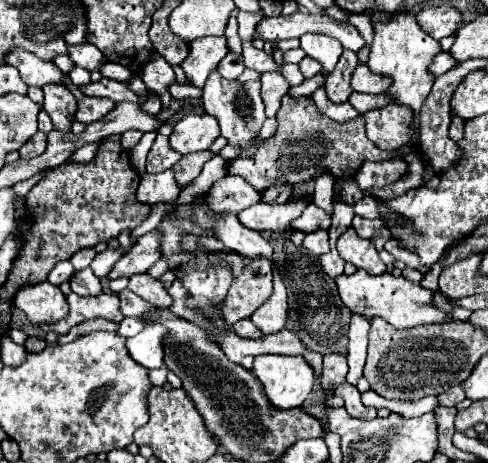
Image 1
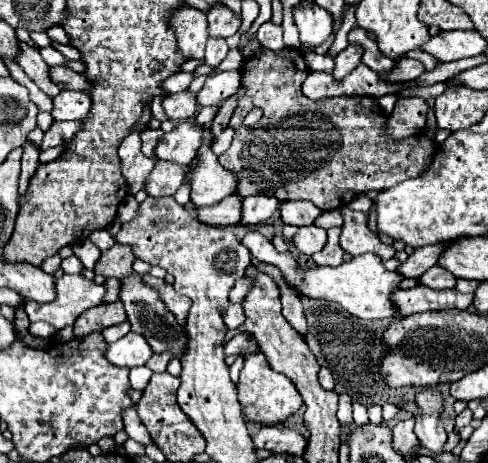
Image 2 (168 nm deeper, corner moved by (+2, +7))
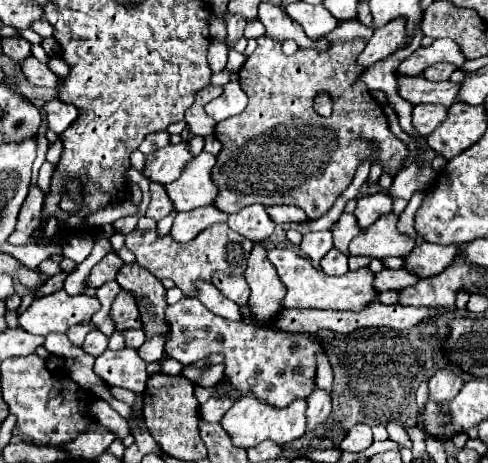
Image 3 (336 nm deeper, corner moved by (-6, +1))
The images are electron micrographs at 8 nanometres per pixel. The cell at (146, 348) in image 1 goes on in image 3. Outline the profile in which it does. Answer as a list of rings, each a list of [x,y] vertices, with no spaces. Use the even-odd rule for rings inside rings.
[[[126,347],[120,351],[106,349],[100,357],[96,357],[94,373],[106,385],[124,387],[130,391],[144,391],[148,381],[146,363],[140,359],[138,351]]]

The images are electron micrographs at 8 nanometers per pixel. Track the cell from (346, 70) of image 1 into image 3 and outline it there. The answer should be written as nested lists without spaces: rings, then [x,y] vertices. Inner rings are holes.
[[[394,19],[392,23],[388,23],[388,27],[374,29],[372,39],[358,57],[358,63],[362,67],[370,67],[386,59],[394,51],[404,49],[406,45],[408,45],[408,33],[404,31],[404,19]]]

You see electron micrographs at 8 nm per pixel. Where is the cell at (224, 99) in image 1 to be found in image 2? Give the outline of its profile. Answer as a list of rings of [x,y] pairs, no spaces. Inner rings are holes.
[[[210,39],[210,41],[206,43],[204,63],[214,69],[214,67],[218,67],[218,65],[224,61],[226,53],[228,53],[228,45],[226,45],[224,39]]]

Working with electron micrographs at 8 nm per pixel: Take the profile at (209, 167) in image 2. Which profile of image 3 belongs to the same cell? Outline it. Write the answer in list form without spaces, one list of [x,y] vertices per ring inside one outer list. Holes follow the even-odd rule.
[[[202,151],[198,157],[188,161],[188,167],[184,167],[182,175],[176,181],[164,187],[176,211],[190,211],[214,203],[218,193],[216,185],[210,181],[210,169],[214,163],[216,157]]]

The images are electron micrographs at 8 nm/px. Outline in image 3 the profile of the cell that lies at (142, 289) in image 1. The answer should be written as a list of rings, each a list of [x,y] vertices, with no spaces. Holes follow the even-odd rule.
[[[184,297],[176,305],[168,305],[166,319],[170,333],[166,337],[164,351],[168,357],[180,361],[182,365],[192,365],[212,353],[224,355],[224,379],[228,385],[218,389],[216,397],[226,391],[236,391],[234,399],[254,393],[262,403],[272,407],[288,407],[288,403],[296,399],[308,399],[316,389],[316,355],[324,349],[316,335],[292,335],[268,331],[268,327],[256,327],[246,321],[228,321],[208,311],[194,297]]]

